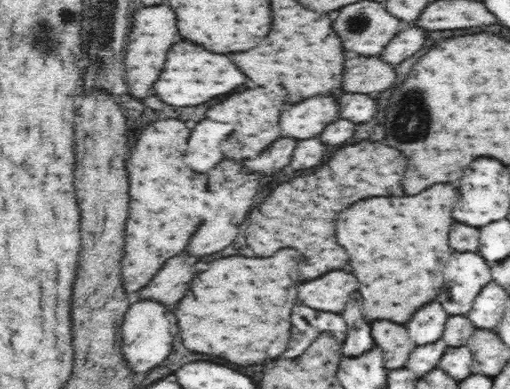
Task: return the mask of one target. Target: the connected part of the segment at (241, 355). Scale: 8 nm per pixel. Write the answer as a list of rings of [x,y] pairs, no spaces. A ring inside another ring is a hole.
[[[281,249],[273,257],[257,259],[257,257],[223,257],[209,263],[209,269],[199,273],[187,295],[177,303],[175,317],[179,323],[179,335],[189,351],[215,355],[227,359],[237,365],[255,365],[267,357],[279,357],[289,345],[291,331],[291,309],[297,299],[297,291],[289,291],[295,283],[291,273],[297,271],[297,263],[301,261],[301,253],[293,249]]]

